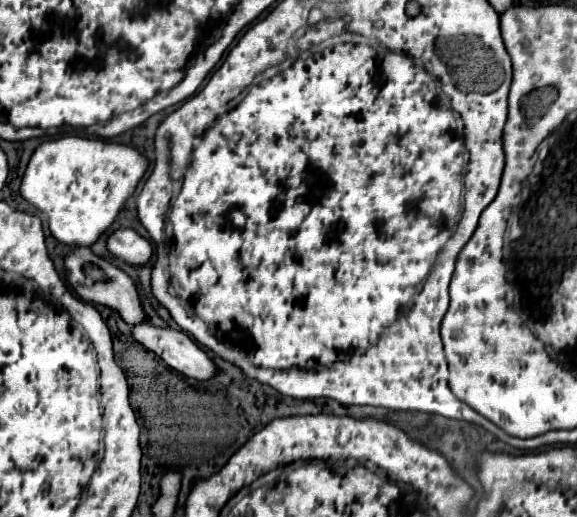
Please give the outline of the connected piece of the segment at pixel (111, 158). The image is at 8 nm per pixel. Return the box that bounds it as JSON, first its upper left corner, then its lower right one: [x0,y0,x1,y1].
[20,134,148,247]

